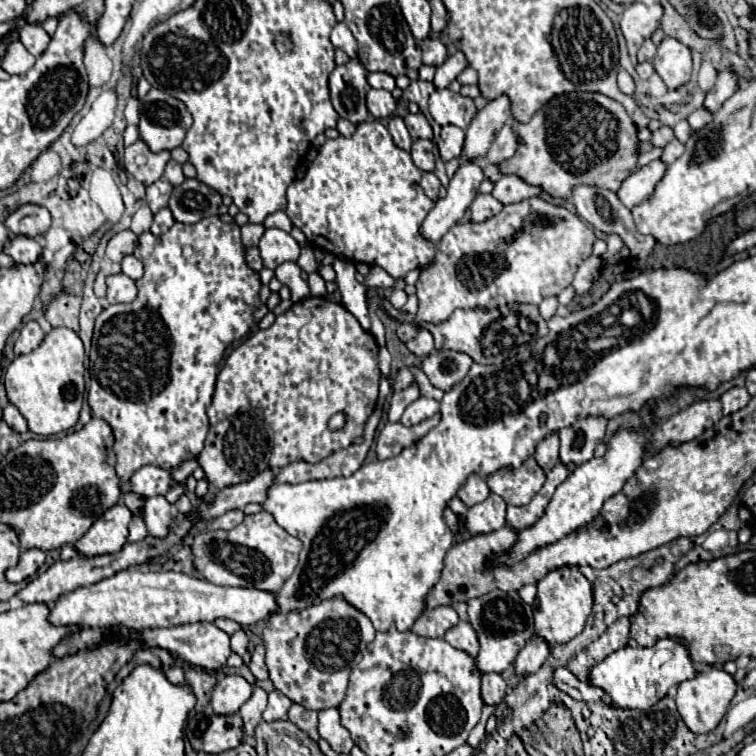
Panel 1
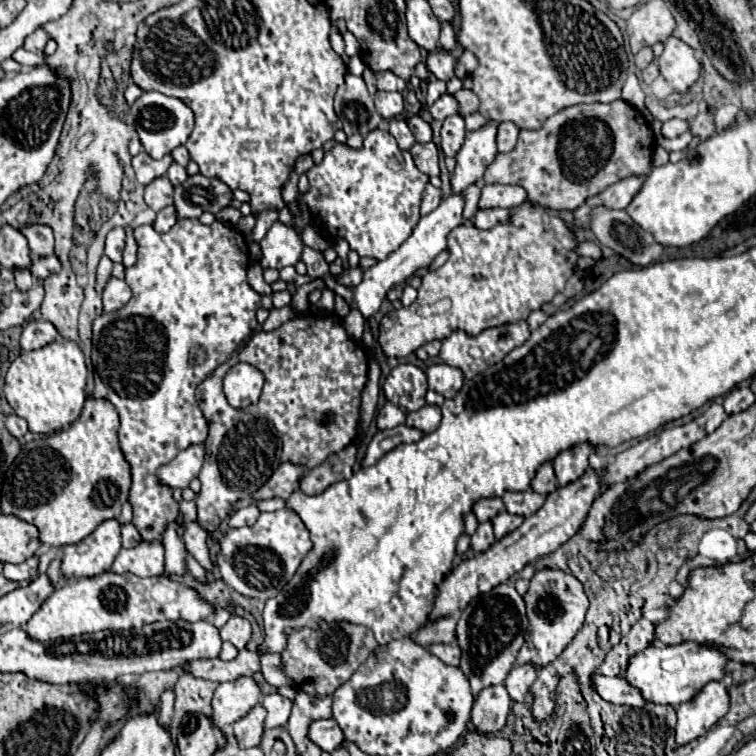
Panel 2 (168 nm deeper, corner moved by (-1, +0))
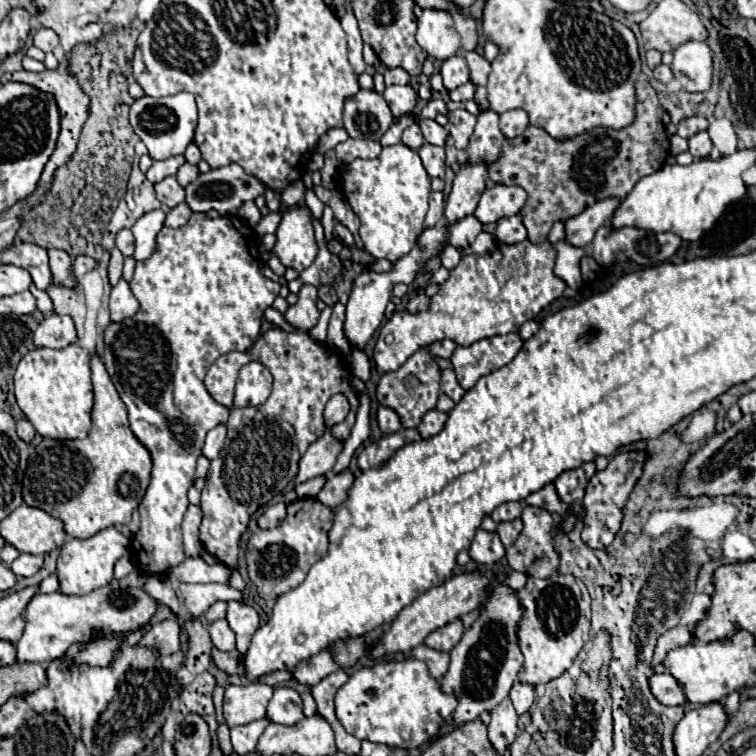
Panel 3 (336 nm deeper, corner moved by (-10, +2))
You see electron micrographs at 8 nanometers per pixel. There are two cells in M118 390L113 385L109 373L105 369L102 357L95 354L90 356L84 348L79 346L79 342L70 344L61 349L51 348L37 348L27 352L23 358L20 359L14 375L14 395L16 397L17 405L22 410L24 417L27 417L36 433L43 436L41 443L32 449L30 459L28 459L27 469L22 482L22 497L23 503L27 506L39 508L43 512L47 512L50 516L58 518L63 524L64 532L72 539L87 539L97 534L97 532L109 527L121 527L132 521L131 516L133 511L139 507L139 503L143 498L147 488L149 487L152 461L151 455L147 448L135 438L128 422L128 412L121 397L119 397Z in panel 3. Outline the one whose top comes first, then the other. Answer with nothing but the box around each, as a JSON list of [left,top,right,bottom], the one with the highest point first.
[[14,342,94,440],[22,354,152,539]]

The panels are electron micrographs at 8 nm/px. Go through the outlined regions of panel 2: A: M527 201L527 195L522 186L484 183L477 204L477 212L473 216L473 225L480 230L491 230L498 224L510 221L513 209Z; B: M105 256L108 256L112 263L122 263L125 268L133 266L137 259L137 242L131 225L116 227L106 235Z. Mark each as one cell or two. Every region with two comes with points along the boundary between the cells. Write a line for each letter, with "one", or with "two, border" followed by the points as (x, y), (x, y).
A: two, border (477, 209), (484, 210), (490, 207), (502, 207), (511, 211)
B: two, border (123, 227), (124, 247), (121, 262)

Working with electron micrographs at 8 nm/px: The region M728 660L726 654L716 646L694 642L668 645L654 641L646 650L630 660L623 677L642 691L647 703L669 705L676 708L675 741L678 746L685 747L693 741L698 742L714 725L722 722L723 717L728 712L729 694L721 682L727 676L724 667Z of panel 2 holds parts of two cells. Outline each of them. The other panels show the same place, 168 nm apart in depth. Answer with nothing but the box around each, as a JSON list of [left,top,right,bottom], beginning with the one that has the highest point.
[[623,641,728,708],[675,681,729,747]]

